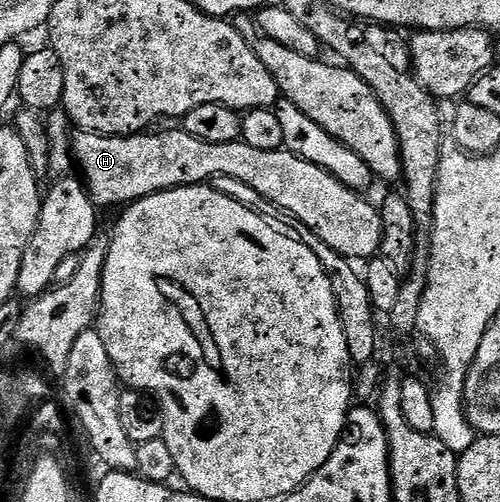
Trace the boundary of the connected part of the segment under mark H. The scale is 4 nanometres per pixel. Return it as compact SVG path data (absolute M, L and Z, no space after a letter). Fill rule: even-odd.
M180 127L170 132L146 130L135 132L131 136L100 136L94 132L73 132L73 162L85 191L93 199L98 209L117 208L134 204L144 196L156 192L166 192L169 188L185 188L189 184L204 184L220 176L236 178L243 182L255 194L262 196L268 204L279 206L281 211L289 212L297 219L298 224L307 226L331 250L335 250L350 261L368 261L381 251L381 213L376 203L365 200L362 193L351 190L339 182L327 170L299 158L294 152L284 150L254 150L243 141L235 142L199 142L191 134L187 134Z

